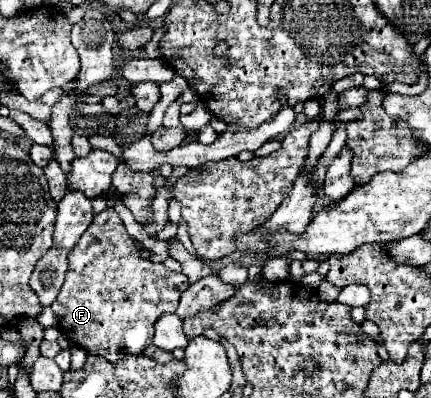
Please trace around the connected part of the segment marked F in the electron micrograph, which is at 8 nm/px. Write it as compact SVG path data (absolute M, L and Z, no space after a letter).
M113 208L99 212L87 232L81 236L79 244L71 250L69 270L65 274L65 284L51 304L51 310L57 314L59 332L73 344L83 348L89 356L101 356L111 364L127 356L139 356L153 342L153 326L159 316L175 312L181 294L187 290L187 276L177 274L165 268L165 264L155 264L149 258L141 256L139 240L127 234L125 224Z

